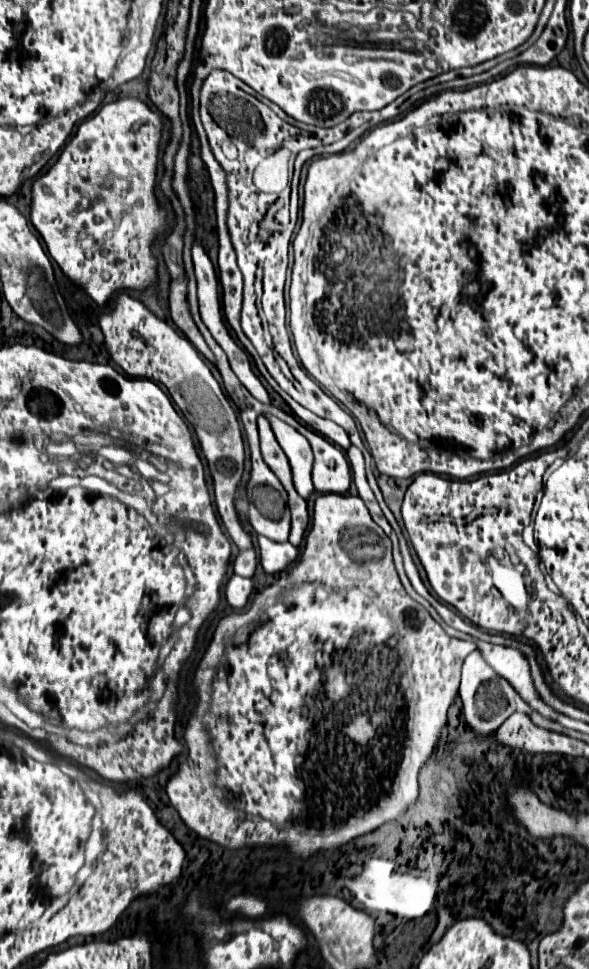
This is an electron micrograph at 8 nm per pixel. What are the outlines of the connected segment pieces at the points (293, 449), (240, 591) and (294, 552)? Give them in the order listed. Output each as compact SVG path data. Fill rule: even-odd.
M267 416L267 418L271 422L271 426L273 426L273 432L277 436L279 446L283 448L283 452L289 458L289 464L291 464L291 470L293 470L295 488L307 500L315 492L313 482L311 482L313 450L311 450L307 438L303 434L299 434L295 428L291 428L289 424L281 422L275 416Z
M231 576L231 580L227 582L227 588L225 588L225 598L235 610L241 610L247 606L251 592L253 592L251 580L247 580L243 576Z
M259 536L259 552L261 552L261 564L267 574L279 574L299 558L299 550L293 544L289 542L279 544L263 536Z

